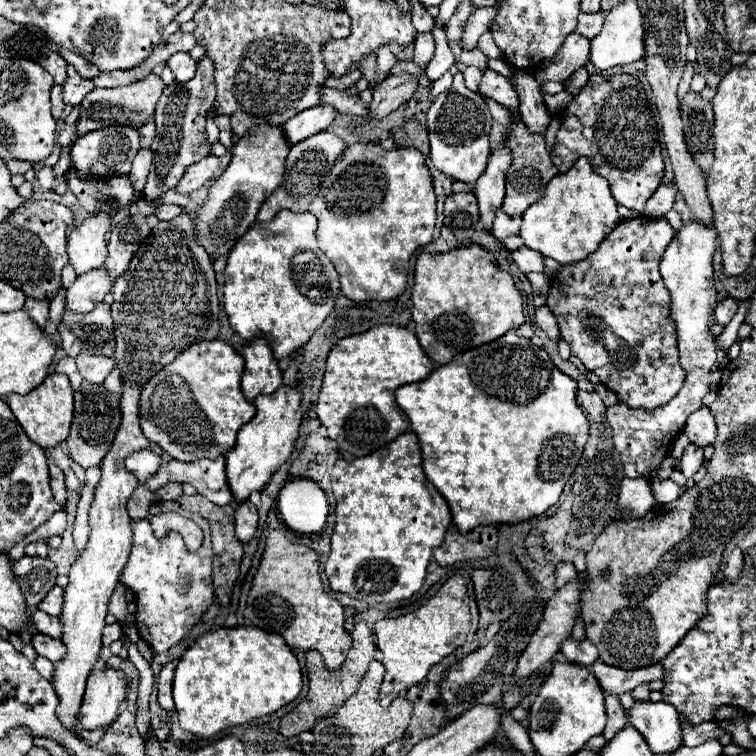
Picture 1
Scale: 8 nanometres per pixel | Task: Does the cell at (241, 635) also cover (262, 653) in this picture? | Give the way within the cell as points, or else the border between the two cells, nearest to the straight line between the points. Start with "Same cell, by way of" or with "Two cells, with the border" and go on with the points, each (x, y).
Same cell, by way of (247, 636)

